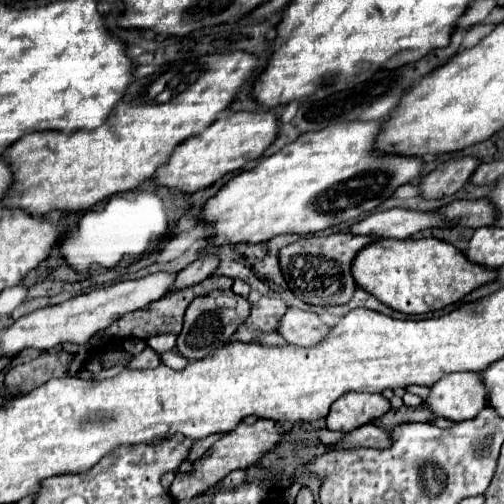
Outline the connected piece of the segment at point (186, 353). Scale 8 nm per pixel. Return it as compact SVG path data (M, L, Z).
M231 289L229 291L213 291L211 295L195 299L185 313L183 331L177 335L175 347L177 347L179 355L183 355L187 361L199 361L199 359L207 357L211 349L217 349L229 341L229 337L249 317L249 313L251 313L249 301L235 295Z

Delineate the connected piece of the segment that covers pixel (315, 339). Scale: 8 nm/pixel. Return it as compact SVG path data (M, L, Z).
M289 309L279 325L279 333L285 341L299 347L313 347L327 337L329 329L331 327L325 325L319 315L301 309Z

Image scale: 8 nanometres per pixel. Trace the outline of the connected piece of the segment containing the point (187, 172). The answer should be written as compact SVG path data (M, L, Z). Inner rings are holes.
M225 113L215 119L209 127L205 127L199 135L193 135L179 143L179 147L171 153L165 167L155 171L153 181L157 187L167 187L171 193L195 193L227 173L241 169L245 163L259 159L261 153L275 141L279 121L273 113Z

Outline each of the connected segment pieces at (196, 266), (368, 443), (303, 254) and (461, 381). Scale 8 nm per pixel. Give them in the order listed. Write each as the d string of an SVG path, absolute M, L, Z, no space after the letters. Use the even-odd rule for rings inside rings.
M215 255L199 257L195 263L187 265L183 271L177 273L175 287L171 287L171 291L179 291L179 289L185 289L185 287L201 283L203 279L207 279L217 269L217 265L219 265L219 259Z
M369 423L347 433L341 441L329 445L329 449L359 449L359 447L387 447L387 445L389 445L387 433L379 431L379 427Z
M333 233L333 235L313 235L309 239L299 239L279 251L281 271L289 289L309 305L345 305L357 289L351 275L351 265L355 255L373 243L373 235L353 235L353 233Z
M451 373L431 387L431 395L423 401L437 417L451 421L475 419L481 409L487 407L487 391L483 387L483 377L479 373Z

